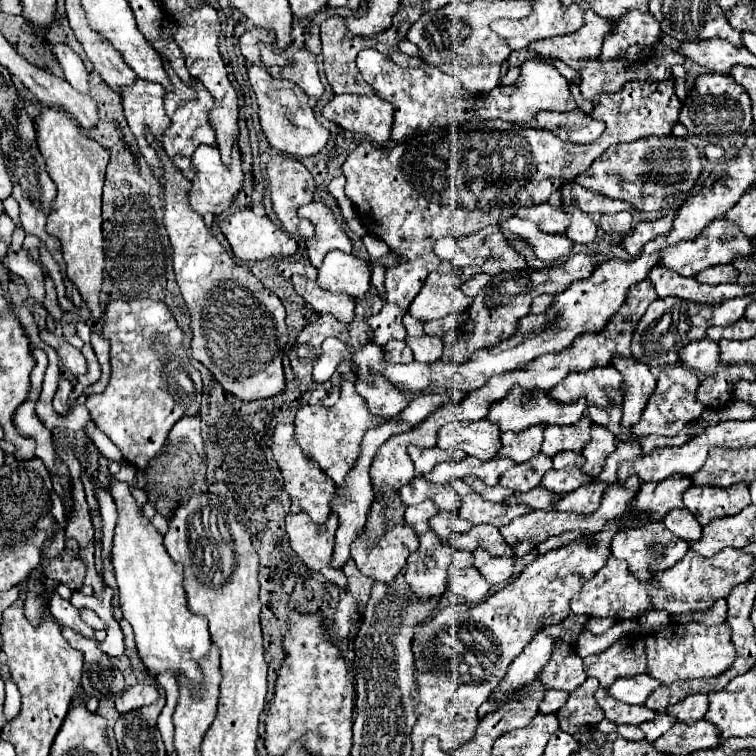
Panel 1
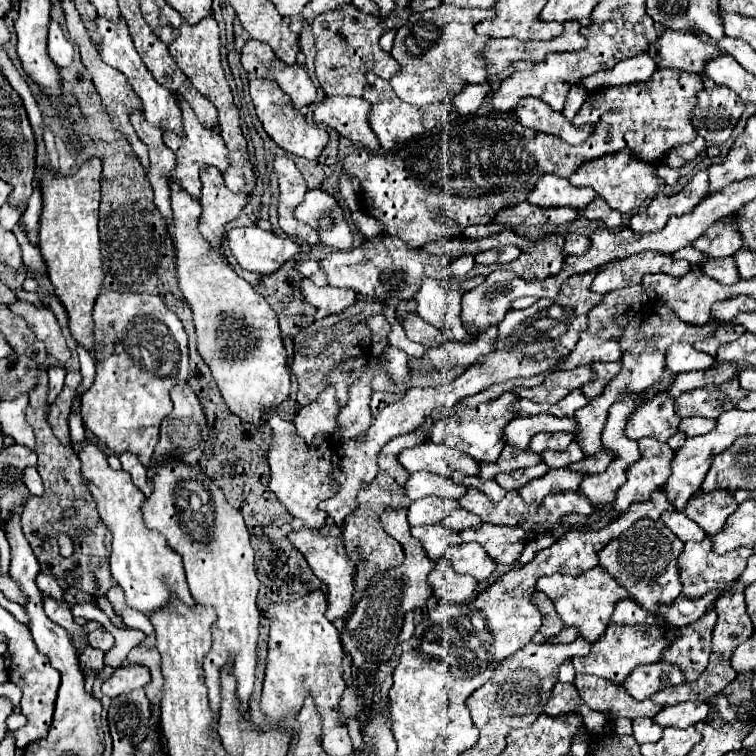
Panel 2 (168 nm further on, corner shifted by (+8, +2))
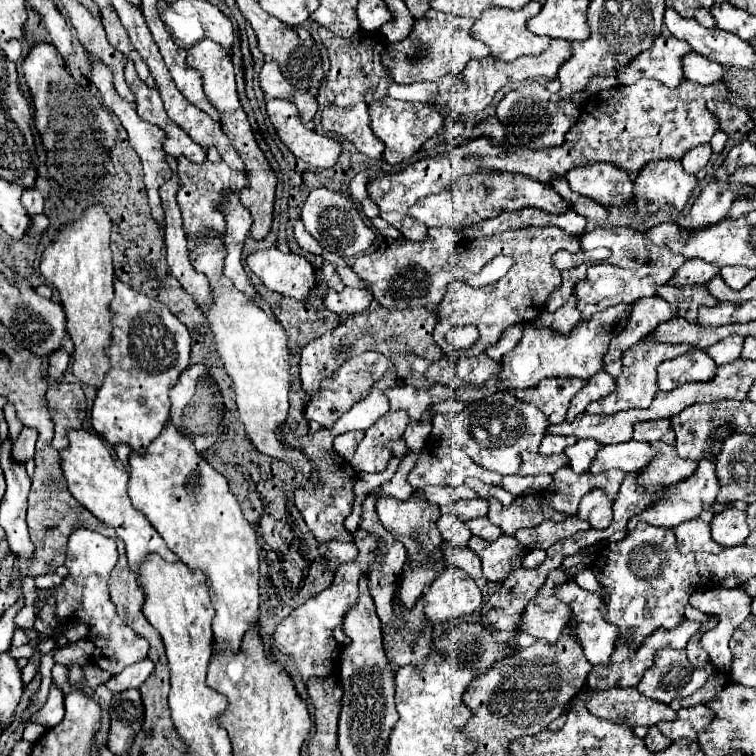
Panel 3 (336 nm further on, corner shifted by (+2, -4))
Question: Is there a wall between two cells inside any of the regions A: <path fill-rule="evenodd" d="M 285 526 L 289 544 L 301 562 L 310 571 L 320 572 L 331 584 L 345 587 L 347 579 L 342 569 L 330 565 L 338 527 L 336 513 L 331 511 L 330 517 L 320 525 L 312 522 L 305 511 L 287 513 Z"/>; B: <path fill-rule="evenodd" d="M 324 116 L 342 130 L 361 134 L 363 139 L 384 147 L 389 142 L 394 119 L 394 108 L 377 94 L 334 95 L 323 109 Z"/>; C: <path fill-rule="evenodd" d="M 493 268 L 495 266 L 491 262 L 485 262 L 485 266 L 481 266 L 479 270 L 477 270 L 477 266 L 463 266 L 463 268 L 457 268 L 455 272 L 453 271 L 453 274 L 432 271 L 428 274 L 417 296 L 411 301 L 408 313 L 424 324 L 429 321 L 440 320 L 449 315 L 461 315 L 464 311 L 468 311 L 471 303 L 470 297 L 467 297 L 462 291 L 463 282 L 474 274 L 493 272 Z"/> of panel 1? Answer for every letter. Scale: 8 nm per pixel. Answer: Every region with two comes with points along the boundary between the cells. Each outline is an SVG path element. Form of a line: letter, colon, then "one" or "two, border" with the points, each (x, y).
A: one
B: one
C: one

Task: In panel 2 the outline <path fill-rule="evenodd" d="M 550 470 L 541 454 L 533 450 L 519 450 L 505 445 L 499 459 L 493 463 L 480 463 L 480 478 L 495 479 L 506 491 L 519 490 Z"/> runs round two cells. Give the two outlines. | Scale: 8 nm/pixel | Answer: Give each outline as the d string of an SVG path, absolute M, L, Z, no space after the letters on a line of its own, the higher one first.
M505 445L499 459L493 463L480 463L480 478L482 480L495 479L497 474L513 472L521 468L529 468L544 463L541 454L533 450L519 450L514 446Z
M539 463L529 468L521 468L513 472L497 474L495 482L506 491L519 490L536 478L541 478L550 470L545 463Z

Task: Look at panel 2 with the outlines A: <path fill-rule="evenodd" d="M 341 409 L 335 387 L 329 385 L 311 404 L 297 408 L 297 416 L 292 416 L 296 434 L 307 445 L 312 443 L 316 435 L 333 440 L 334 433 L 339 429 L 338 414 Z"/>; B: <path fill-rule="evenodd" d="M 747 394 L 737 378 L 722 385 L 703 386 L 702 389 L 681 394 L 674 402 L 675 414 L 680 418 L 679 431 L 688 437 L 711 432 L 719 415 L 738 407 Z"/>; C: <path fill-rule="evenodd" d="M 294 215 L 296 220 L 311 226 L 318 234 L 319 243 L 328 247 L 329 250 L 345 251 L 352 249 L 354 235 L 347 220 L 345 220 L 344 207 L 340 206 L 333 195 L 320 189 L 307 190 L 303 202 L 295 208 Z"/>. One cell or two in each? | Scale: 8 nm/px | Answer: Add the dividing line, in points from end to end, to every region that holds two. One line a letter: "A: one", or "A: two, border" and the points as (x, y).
A: one
B: two, border (680, 419), (692, 415), (715, 419)
C: one

